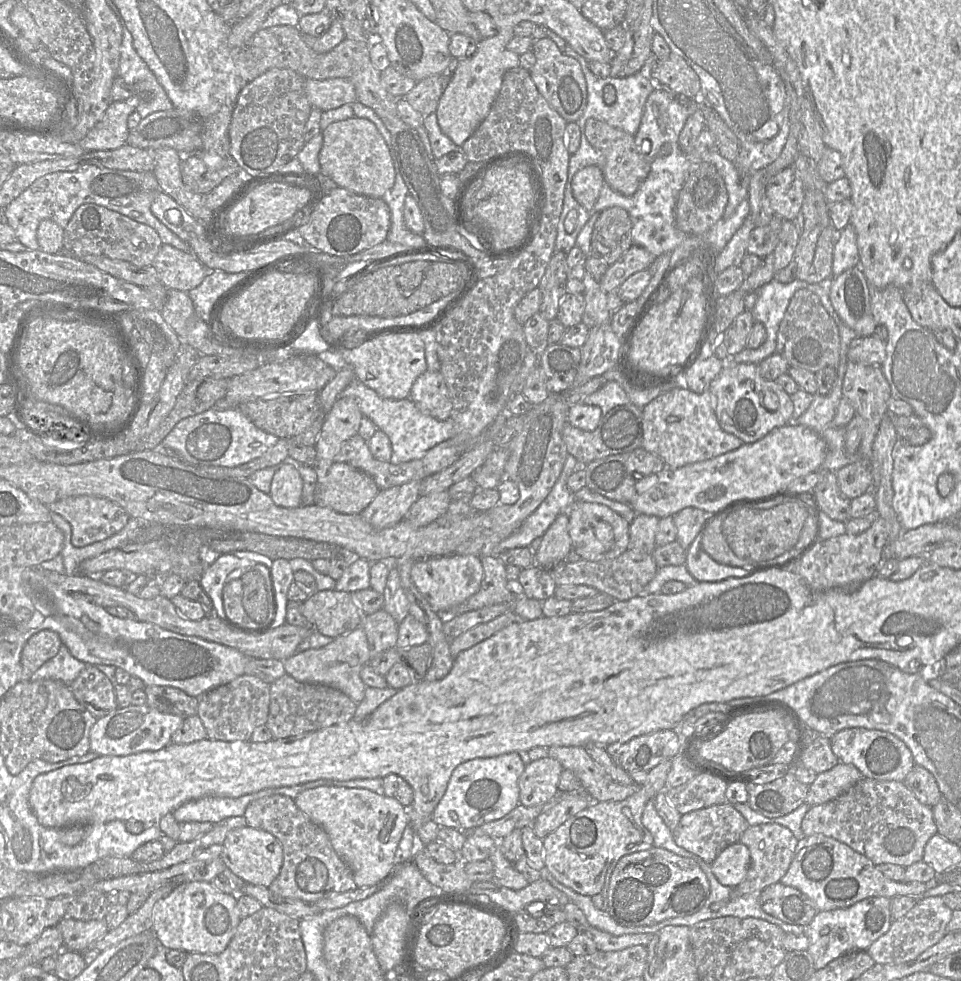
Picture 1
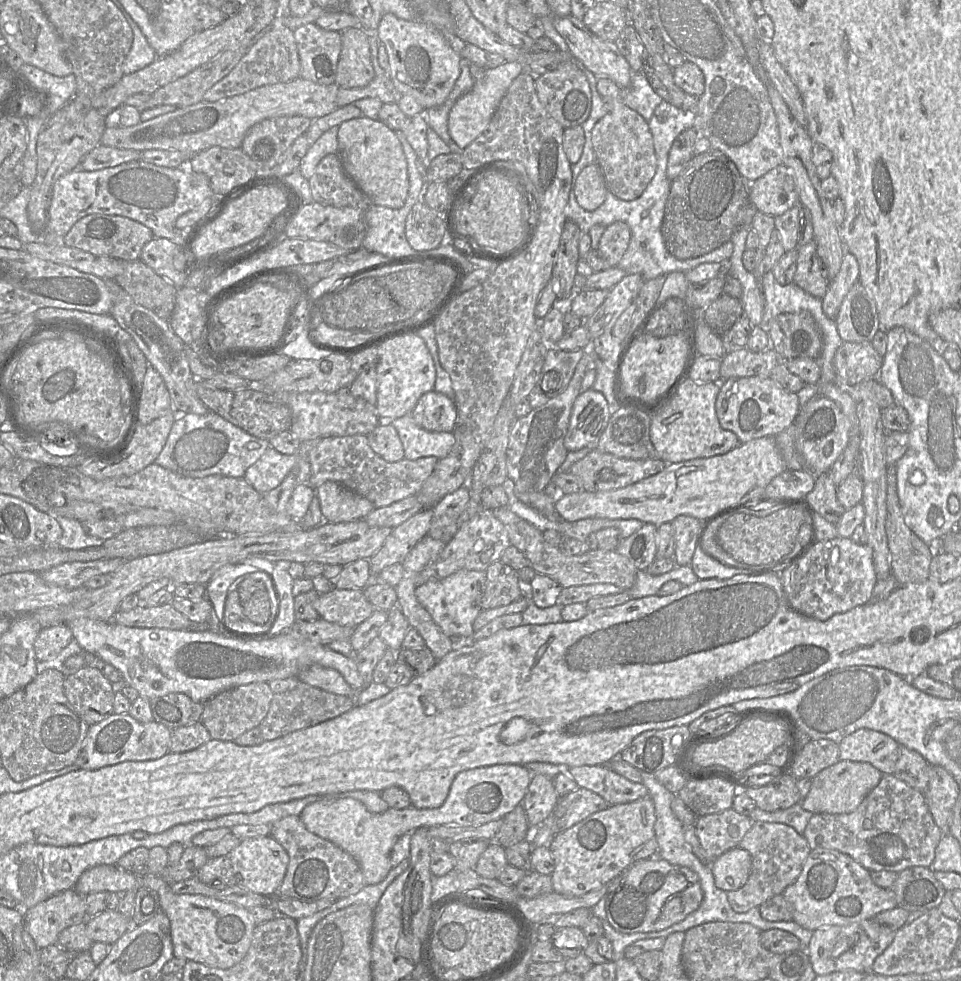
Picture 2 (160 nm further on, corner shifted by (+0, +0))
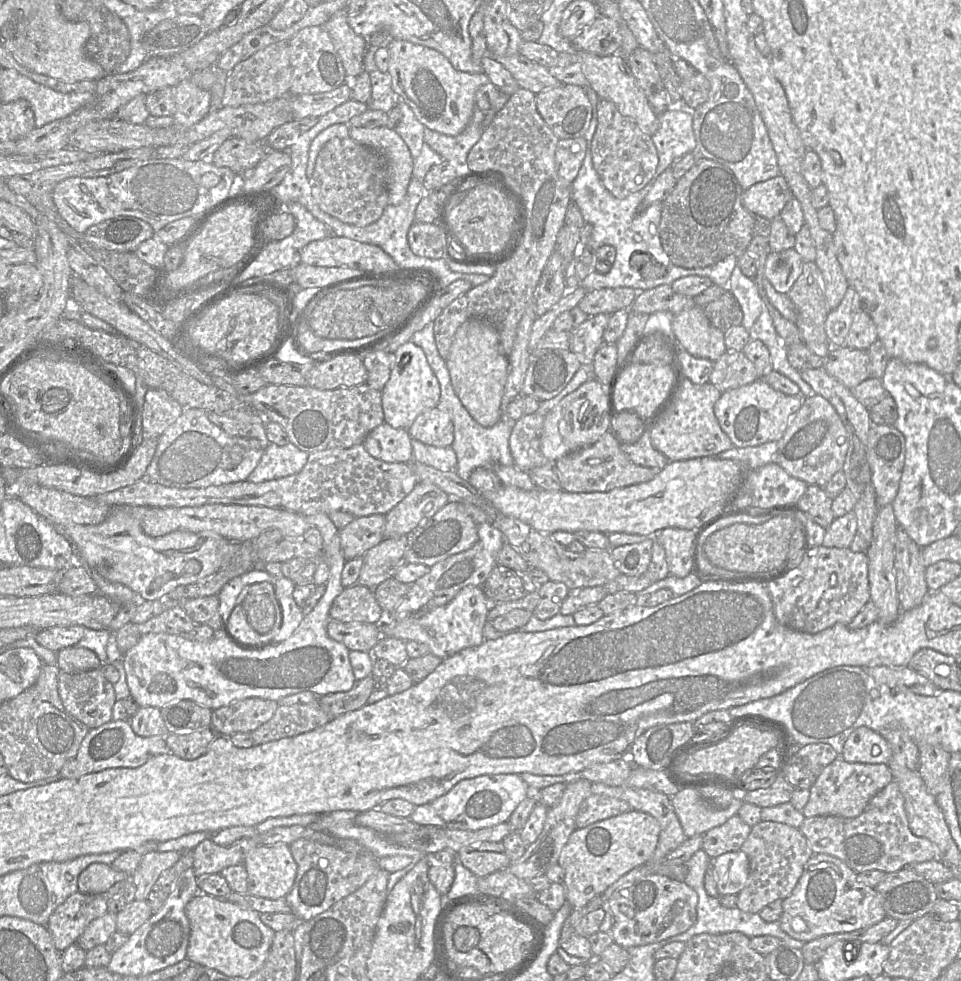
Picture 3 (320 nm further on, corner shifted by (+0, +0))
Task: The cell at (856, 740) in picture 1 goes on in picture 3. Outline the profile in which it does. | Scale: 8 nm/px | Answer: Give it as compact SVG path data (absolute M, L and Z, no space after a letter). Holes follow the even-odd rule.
M861 726L855 729L844 744L841 759L848 763L887 764L892 750L886 739L876 731Z

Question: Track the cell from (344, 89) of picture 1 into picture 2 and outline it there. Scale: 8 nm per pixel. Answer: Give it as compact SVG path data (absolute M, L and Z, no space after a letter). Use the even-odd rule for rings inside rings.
M303 78L262 86L244 94L216 102L201 101L176 108L134 126L117 125L117 111L106 116L106 127L100 144L119 149L177 150L188 157L211 147L240 148L247 131L255 124L269 118L305 116L311 120L334 112L338 106L336 96L339 86L334 83L321 85Z

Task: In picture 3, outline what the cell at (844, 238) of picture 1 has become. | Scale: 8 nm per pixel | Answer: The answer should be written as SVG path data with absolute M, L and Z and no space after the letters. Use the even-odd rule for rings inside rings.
M849 286L837 308L827 314L825 332L832 346L845 346L854 316L862 309L860 296Z

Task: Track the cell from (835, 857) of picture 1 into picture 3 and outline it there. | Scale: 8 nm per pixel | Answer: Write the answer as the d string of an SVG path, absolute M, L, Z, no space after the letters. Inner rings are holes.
M813 854L792 893L783 900L779 924L790 937L804 943L818 937L870 927L887 917L879 893L858 879L858 874L840 859Z

